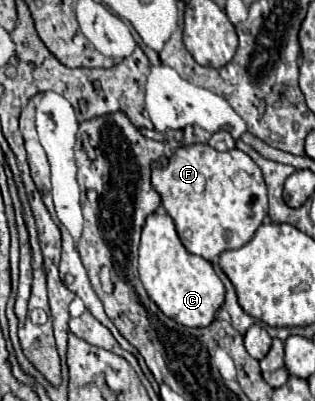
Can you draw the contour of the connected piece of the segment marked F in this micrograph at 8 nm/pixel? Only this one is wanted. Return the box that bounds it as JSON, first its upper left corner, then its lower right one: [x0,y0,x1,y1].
[151,143,267,261]

